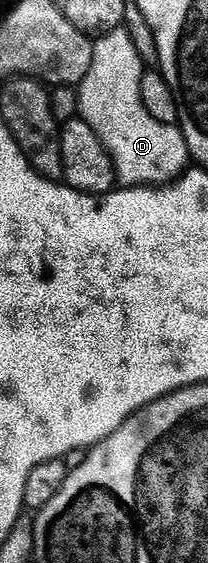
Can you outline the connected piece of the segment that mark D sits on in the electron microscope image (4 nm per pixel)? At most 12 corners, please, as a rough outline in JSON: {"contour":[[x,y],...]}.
{"contour":[[125,27],[95,39],[74,101],[123,187],[163,186],[185,136],[144,104]]}

